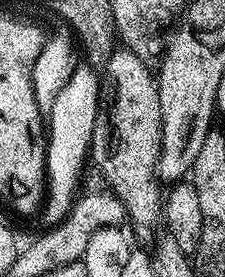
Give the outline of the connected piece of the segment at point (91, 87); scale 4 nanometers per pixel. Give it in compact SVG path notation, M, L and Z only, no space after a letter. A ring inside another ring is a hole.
M79 63L68 78L64 90L60 90L60 95L48 114L45 203L40 208L40 217L42 216L46 226L59 224L65 218L67 210L74 205L76 193L80 188L80 177L88 160L90 139L98 113L99 83L99 73L89 63ZM49 203L62 203L63 208L53 208Z

